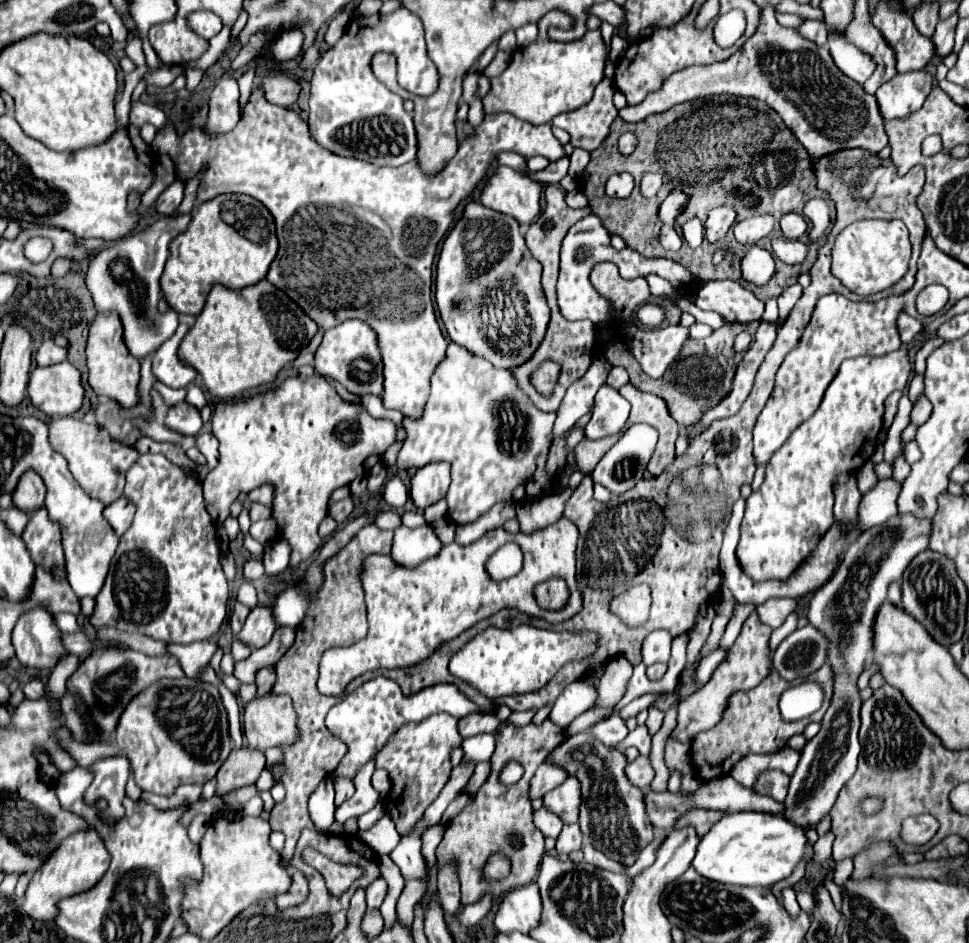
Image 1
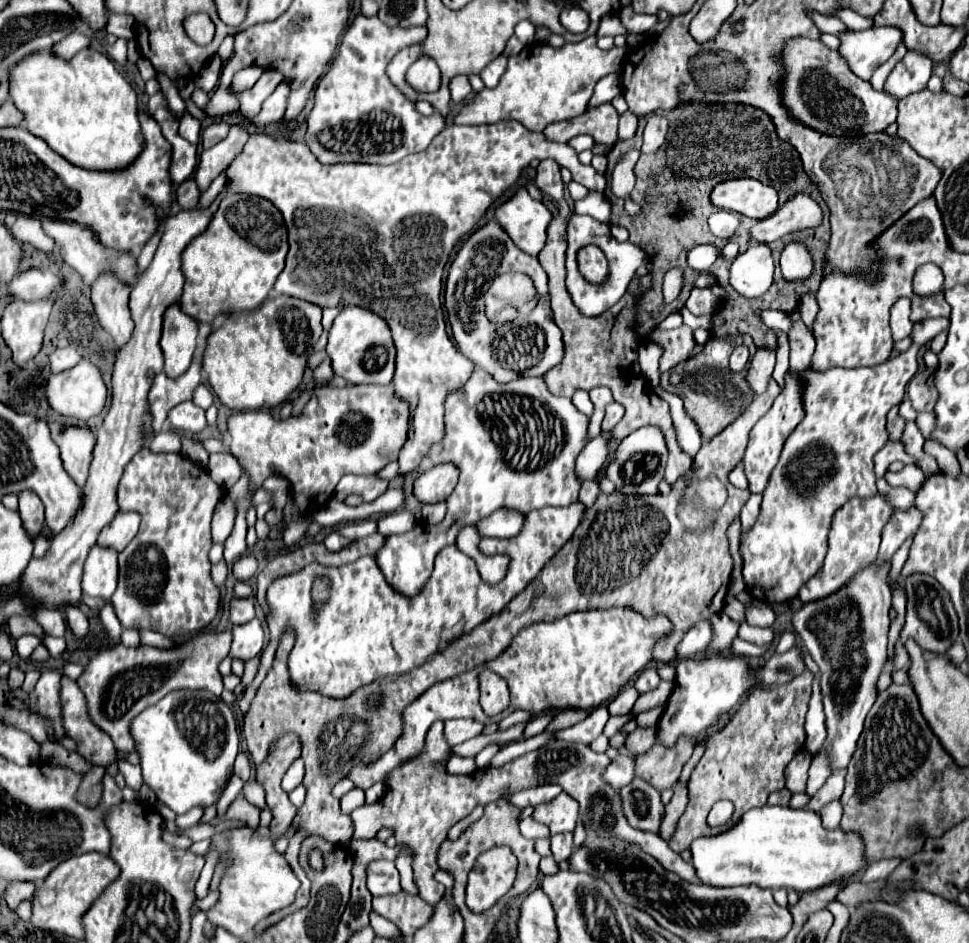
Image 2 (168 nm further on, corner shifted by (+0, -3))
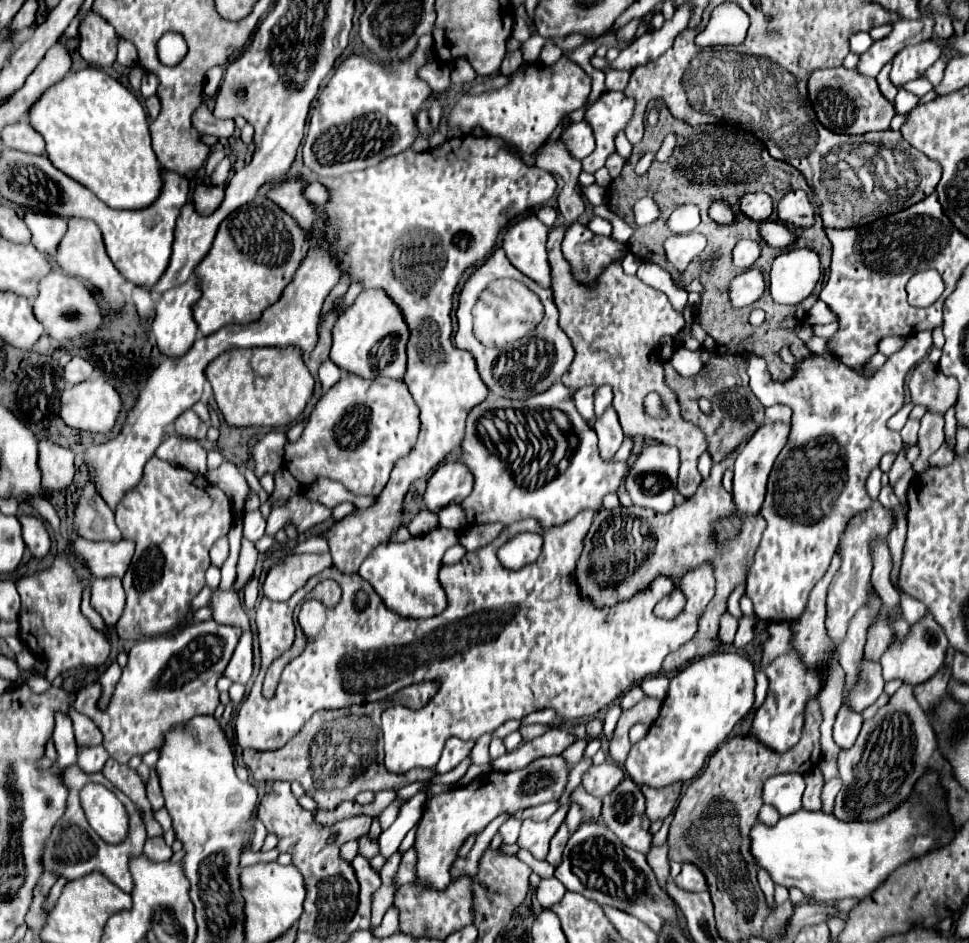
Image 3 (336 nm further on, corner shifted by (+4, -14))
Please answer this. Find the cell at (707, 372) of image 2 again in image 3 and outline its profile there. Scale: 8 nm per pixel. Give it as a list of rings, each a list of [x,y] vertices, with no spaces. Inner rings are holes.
[[[733,354],[717,356],[703,368],[701,374],[685,380],[665,362],[665,384],[669,388],[673,388],[673,392],[677,394],[679,404],[681,404],[681,416],[687,422],[693,422],[695,426],[699,426],[703,430],[707,444],[709,444],[707,452],[711,454],[713,462],[719,462],[721,458],[725,458],[725,454],[729,454],[729,450],[743,446],[765,418],[765,414],[763,414],[765,408],[761,406],[761,402],[757,402],[757,398],[753,398],[753,392],[749,390],[749,376],[746,373],[746,367],[745,361],[739,355],[736,356],[736,364]],[[697,398],[707,398],[711,402],[711,414],[705,414],[697,406],[697,402],[695,402]]]

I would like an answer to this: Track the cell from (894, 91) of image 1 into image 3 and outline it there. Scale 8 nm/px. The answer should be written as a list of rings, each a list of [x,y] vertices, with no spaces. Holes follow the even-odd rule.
[[[925,40],[915,46],[907,46],[893,58],[891,82],[901,88],[911,80],[923,76],[923,72],[941,56],[941,48],[933,40]]]

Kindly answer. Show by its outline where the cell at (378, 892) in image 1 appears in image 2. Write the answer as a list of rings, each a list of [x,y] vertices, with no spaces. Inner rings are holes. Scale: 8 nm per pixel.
[[[373,861],[367,867],[367,887],[371,895],[389,895],[389,893],[399,893],[401,883],[399,883],[399,871],[395,863],[389,861]]]

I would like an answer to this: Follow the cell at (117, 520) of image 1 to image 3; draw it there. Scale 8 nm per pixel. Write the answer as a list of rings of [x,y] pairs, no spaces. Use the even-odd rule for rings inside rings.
[[[77,538],[73,546],[75,546],[75,552],[83,556],[83,560],[87,562],[95,578],[107,578],[107,576],[123,578],[135,550],[133,540],[89,542],[89,540]]]

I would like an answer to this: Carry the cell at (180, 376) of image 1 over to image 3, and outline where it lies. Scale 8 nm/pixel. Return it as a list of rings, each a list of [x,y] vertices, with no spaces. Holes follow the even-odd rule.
[[[189,278],[189,282],[185,282],[183,286],[177,286],[173,290],[167,290],[165,294],[161,294],[161,298],[157,302],[157,314],[155,314],[155,320],[151,324],[151,330],[153,330],[153,338],[157,342],[159,352],[165,354],[167,358],[181,358],[193,346],[195,334],[197,334],[197,324],[193,324],[191,308],[199,300],[199,296],[201,296],[201,292],[197,288],[195,278]]]

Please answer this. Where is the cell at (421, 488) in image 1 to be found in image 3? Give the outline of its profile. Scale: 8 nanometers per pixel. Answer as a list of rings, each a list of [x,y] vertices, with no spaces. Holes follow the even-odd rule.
[[[449,462],[441,464],[431,478],[423,494],[423,504],[429,512],[439,512],[451,502],[461,502],[469,496],[473,488],[473,476],[467,472],[465,464]]]

